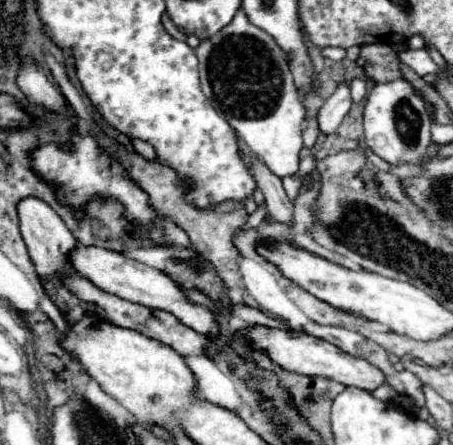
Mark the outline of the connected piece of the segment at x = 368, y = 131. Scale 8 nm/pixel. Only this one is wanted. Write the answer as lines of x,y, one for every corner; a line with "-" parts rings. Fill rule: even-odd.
395,79
395,81
389,81
389,83
377,83
373,87
371,95
367,97
363,115
365,115
365,143
381,159
385,159
389,163
409,161
409,163
417,165
427,155
427,145
431,143
431,133
429,133
431,121
429,121
429,117
425,113
423,97
419,97
415,87
411,83
407,83
405,79

